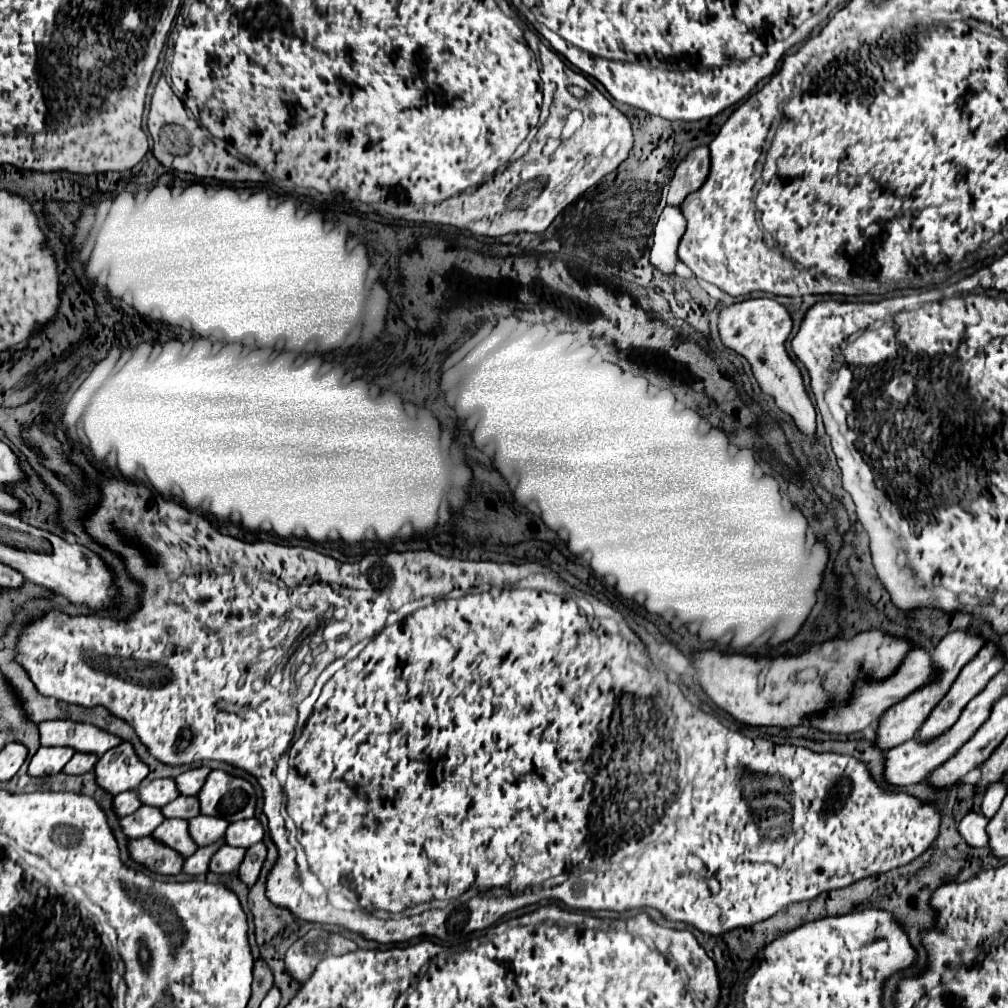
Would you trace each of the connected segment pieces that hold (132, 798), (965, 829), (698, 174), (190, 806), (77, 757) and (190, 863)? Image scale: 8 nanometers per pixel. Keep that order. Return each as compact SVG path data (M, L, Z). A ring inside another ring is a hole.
M134 790L118 794L114 798L114 810L116 810L118 818L124 818L124 816L132 814L136 808L140 808L140 800L136 800L136 792Z
M968 812L960 822L958 822L958 832L964 838L964 842L968 842L968 846L986 846L988 844L988 834L986 834L986 824L988 820L982 814L976 812Z
M708 146L692 148L684 156L684 160L678 164L678 168L670 180L668 204L670 206L682 206L684 198L704 184L704 180L708 178L708 170L710 170Z
M178 796L168 806L162 808L162 814L164 814L164 818L184 818L184 820L194 818L200 814L198 800L196 800L196 796Z
M76 752L72 756L72 760L64 766L64 774L86 774L86 772L92 772L94 766L98 762L98 756L96 754L80 754Z
M224 840L216 842L214 846L204 846L204 848L198 848L196 854L192 854L190 858L184 860L184 874L190 874L190 876L198 876L198 874L206 874L208 872L208 864L210 864L210 858L212 854L224 844Z

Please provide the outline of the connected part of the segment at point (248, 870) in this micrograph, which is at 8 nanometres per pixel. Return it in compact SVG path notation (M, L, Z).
M260 842L260 844L254 844L246 850L246 856L238 868L238 878L246 884L246 886L252 886L260 874L260 868L266 860L266 846Z

